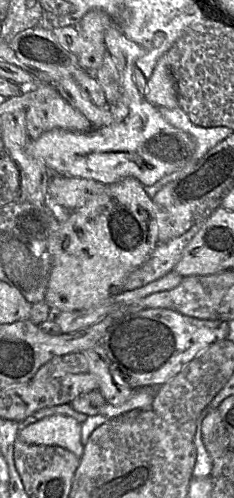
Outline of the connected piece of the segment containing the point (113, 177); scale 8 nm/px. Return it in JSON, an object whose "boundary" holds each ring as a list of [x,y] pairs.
{"boundary":[[[117,26],[104,33],[107,52],[112,57],[120,82],[117,101],[108,105],[112,121],[109,125],[87,132],[55,128],[28,141],[27,152],[44,165],[53,176],[94,180],[105,185],[134,177],[144,186],[153,186],[164,176],[182,169],[191,159],[195,140],[186,132],[169,124],[158,108],[142,99],[133,80],[136,60],[145,50],[129,41]]]}

